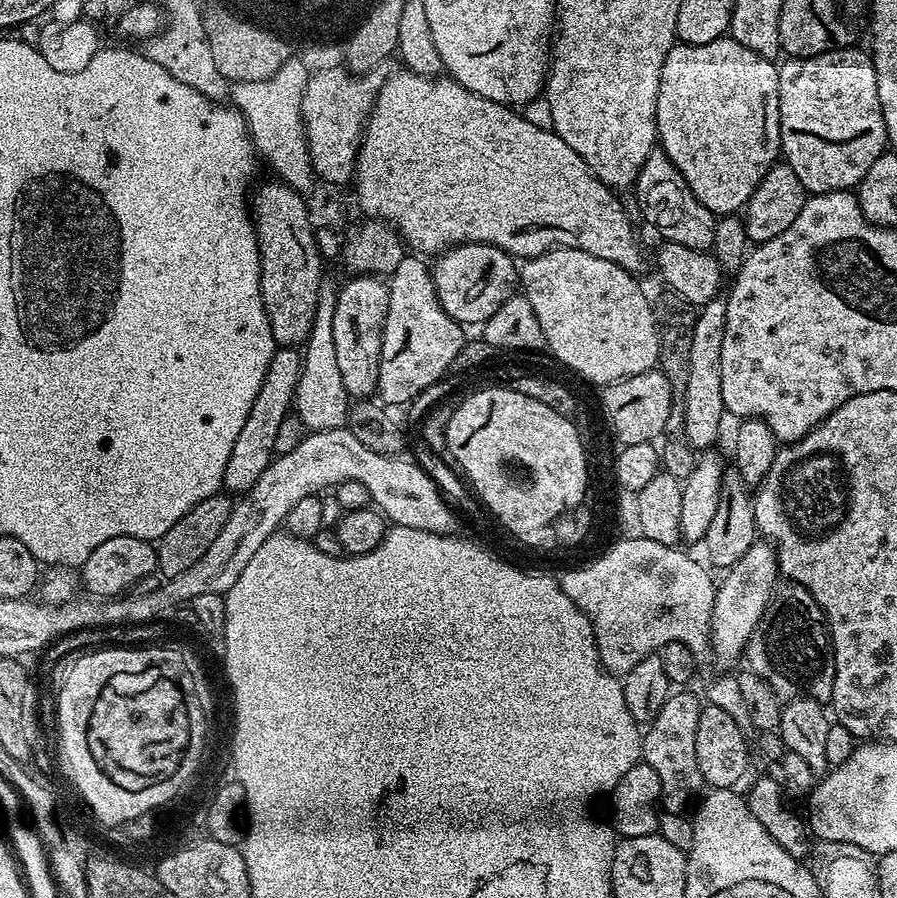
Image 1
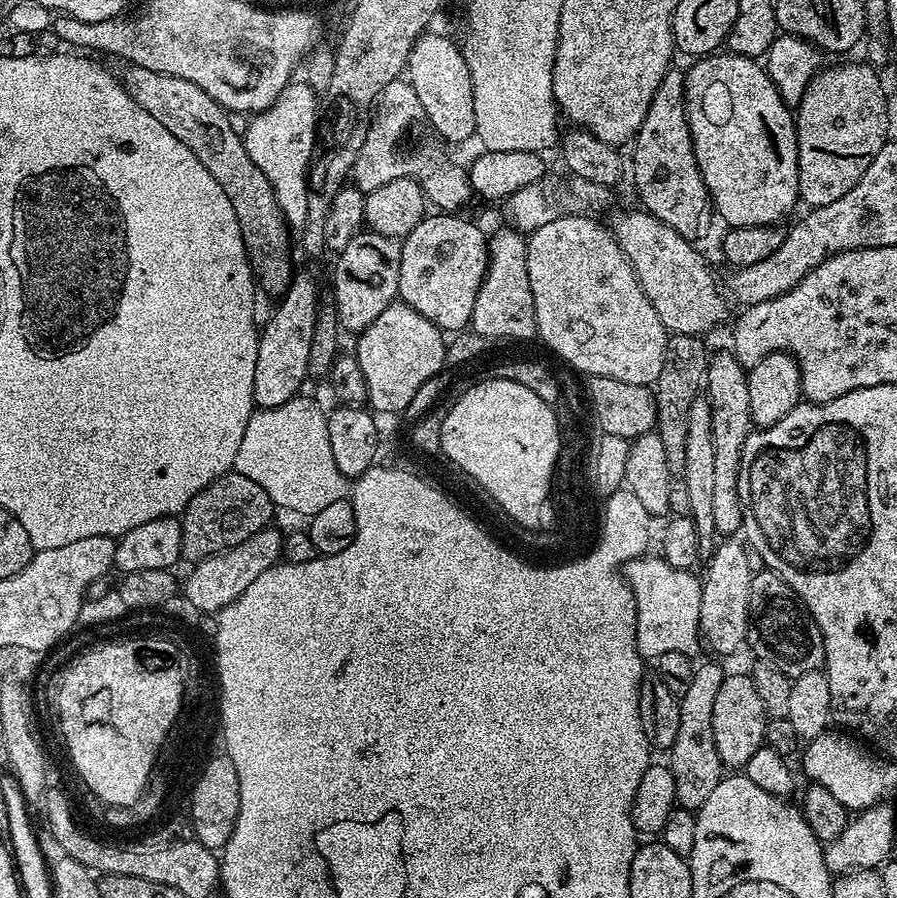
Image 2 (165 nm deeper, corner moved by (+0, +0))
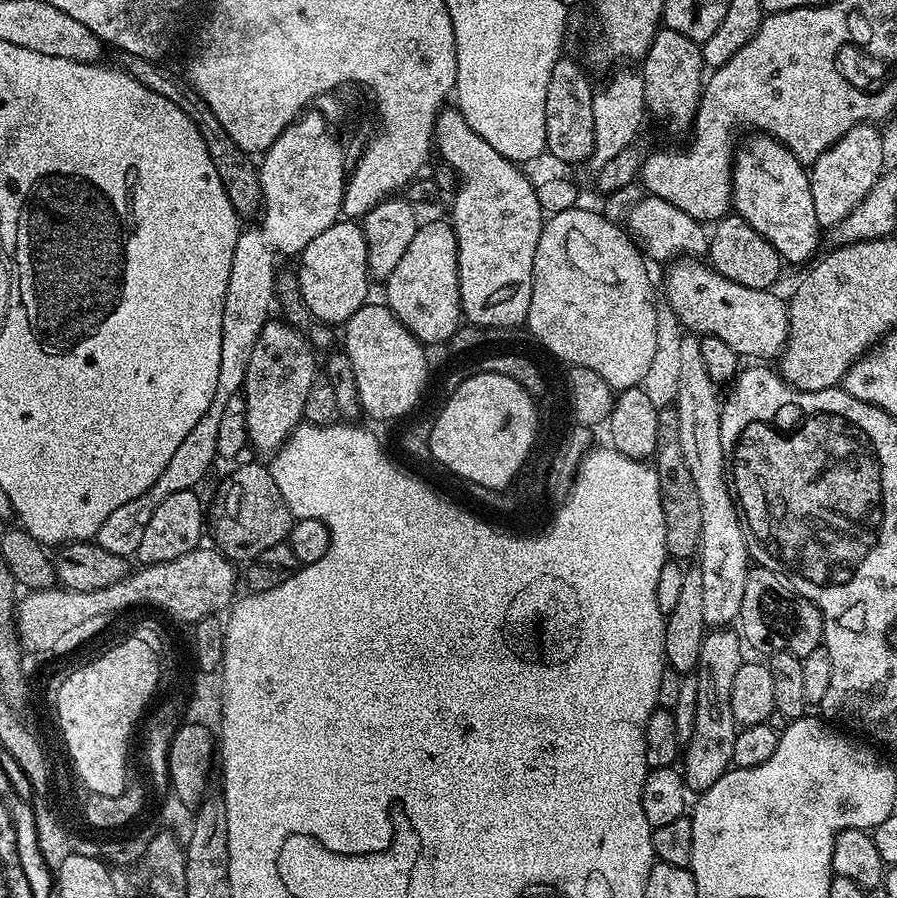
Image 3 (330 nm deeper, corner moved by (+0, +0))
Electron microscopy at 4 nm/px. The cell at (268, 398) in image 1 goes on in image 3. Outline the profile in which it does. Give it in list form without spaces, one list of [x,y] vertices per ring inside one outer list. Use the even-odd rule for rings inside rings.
[[[340,218],[298,254],[300,296],[308,312],[324,324],[343,325],[363,304],[369,303],[368,247],[364,229],[355,219]]]

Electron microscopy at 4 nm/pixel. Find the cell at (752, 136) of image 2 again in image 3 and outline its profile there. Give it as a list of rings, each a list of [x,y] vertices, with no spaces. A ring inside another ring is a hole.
[[[752,134],[749,140],[739,141],[732,161],[732,208],[774,246],[781,261],[807,265],[817,255],[822,229],[814,214],[809,169],[773,136]]]

